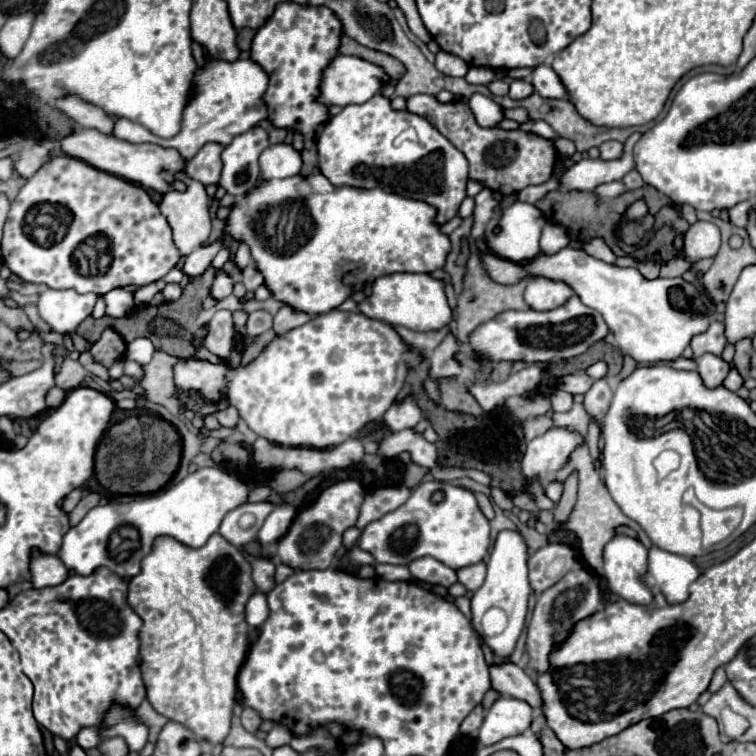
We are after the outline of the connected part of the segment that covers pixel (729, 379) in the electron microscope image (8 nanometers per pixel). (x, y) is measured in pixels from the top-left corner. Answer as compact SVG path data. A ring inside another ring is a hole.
M732 368L730 370L730 374L726 376L726 380L724 380L724 384L722 384L724 388L728 388L728 390L732 390L732 392L736 392L740 386L742 386L742 376L738 374L738 370L736 368Z

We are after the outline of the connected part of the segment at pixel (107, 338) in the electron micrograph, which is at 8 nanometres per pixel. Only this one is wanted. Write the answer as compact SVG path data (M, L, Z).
M110 328L104 330L102 338L100 338L96 344L92 344L92 348L90 348L90 354L92 354L98 362L102 362L104 366L110 366L114 360L122 358L124 352L126 352L126 344L124 344L122 336L116 334L116 332L110 330Z

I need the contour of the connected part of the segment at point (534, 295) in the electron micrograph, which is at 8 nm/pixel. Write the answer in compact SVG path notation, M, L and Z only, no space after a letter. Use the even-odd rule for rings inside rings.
M530 276L524 300L534 310L552 310L562 306L572 296L572 288L560 280L548 280L544 276Z

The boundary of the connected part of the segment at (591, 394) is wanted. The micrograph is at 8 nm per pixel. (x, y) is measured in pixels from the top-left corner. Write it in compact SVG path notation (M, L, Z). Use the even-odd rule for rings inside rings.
M606 378L594 380L592 388L584 394L584 406L586 406L588 414L592 418L596 418L598 422L602 422L602 418L610 406L610 400L612 400L612 388Z

